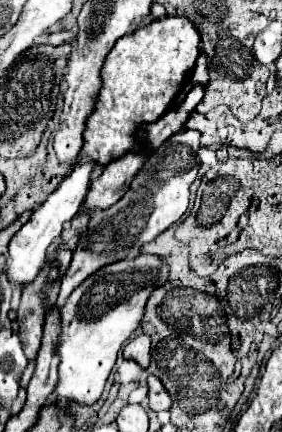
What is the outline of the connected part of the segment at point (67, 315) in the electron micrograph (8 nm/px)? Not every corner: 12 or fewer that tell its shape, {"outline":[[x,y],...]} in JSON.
{"outline":[[160,255],[98,269],[60,309],[58,401],[100,399]]}

